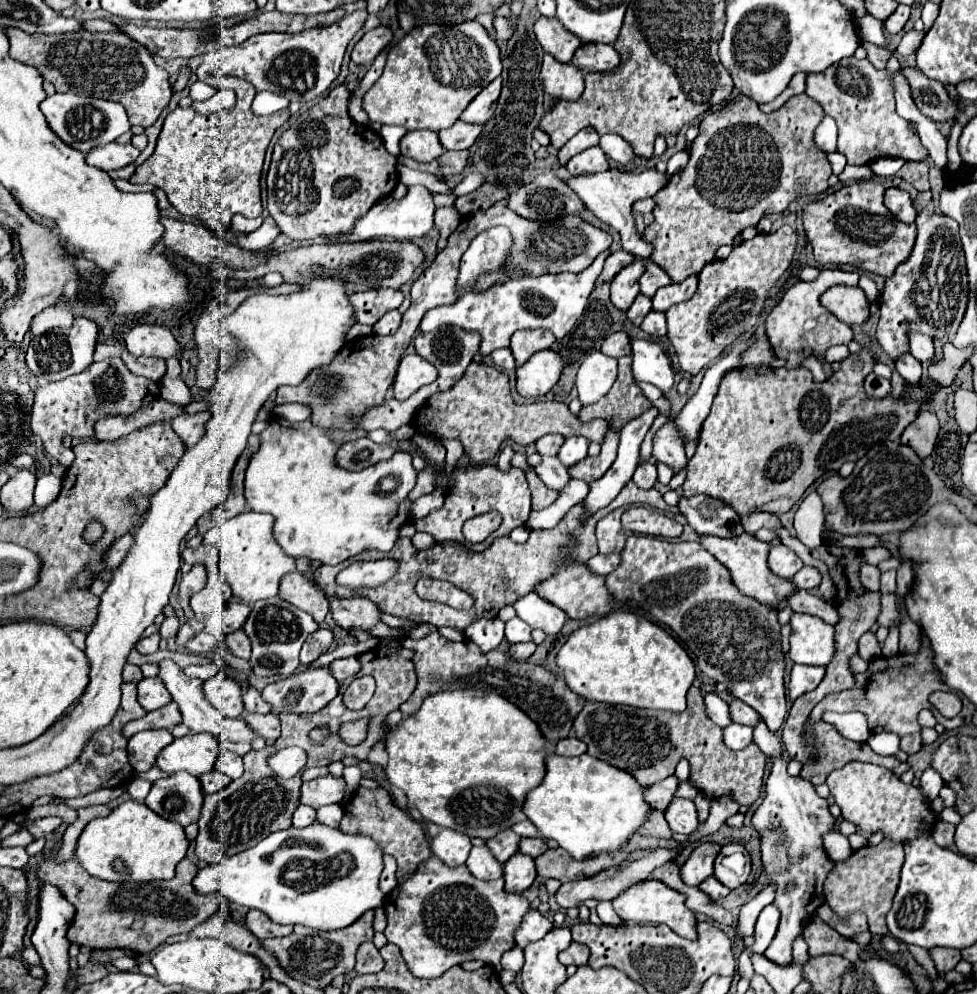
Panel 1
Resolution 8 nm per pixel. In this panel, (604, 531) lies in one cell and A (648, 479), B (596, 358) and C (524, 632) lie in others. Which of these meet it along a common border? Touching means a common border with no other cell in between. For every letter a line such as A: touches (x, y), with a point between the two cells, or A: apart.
A: apart
B: apart
C: apart

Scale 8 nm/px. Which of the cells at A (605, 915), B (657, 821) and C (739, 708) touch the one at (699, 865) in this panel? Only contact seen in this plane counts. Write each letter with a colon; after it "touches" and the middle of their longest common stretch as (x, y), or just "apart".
A: apart
B: apart
C: apart

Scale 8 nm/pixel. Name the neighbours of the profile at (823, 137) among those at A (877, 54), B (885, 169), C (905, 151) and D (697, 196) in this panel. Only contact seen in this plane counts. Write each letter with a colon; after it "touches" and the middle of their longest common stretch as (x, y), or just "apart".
A: apart
B: apart
C: touches (837, 127)
D: touches (814, 140)

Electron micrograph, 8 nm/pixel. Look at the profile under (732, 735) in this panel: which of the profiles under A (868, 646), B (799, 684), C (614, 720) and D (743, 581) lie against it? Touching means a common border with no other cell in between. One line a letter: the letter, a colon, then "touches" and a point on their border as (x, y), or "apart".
A: apart
B: apart
C: touches (731, 747)
D: apart

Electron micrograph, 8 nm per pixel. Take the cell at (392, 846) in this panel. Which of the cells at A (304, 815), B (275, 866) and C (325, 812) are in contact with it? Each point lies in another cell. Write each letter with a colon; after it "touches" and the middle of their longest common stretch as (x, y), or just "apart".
A: apart
B: touches (364, 835)
C: touches (342, 816)

